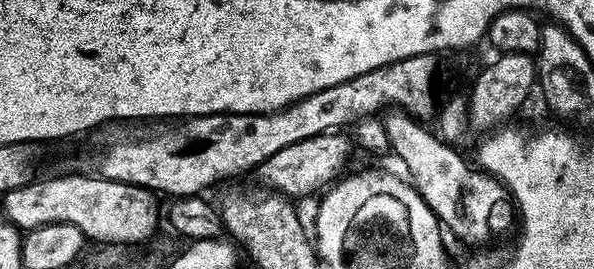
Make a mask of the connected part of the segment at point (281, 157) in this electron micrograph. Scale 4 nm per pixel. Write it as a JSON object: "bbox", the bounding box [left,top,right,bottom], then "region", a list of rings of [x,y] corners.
{"bbox":[256,132,352,200],"region":[[[331,132],[288,144],[288,148],[280,148],[276,156],[268,156],[268,160],[262,162],[256,171],[257,177],[262,177],[270,185],[267,187],[271,191],[285,194],[291,200],[306,198],[309,194],[324,189],[349,164],[352,142],[344,135],[342,132]]]}

